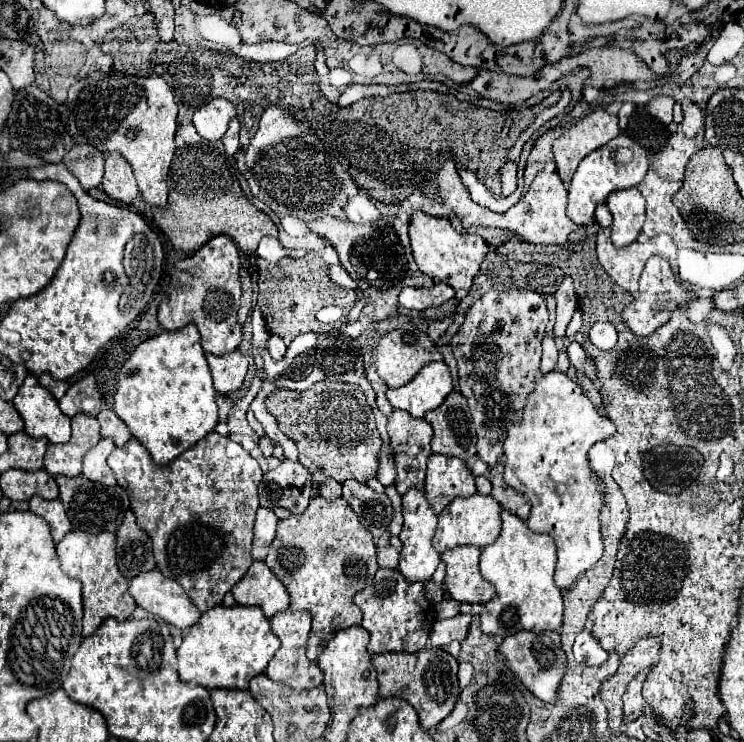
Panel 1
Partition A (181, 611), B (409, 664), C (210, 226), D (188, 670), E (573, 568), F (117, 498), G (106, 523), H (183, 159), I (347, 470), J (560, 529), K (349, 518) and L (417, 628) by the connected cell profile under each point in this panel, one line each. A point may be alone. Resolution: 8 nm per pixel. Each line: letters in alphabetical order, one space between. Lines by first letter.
A
B
C H
D
E J
F G
I
K
L

